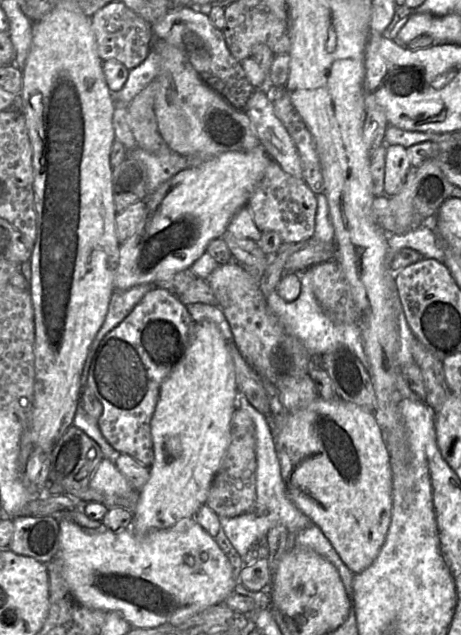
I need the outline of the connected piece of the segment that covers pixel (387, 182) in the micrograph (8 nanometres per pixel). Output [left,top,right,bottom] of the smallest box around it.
[384,145,412,195]

